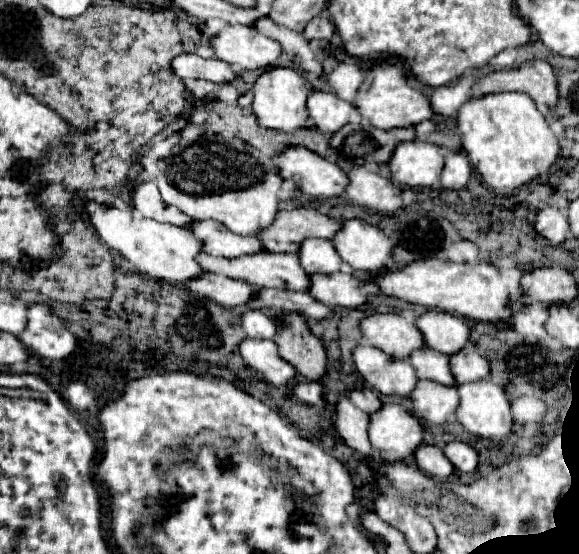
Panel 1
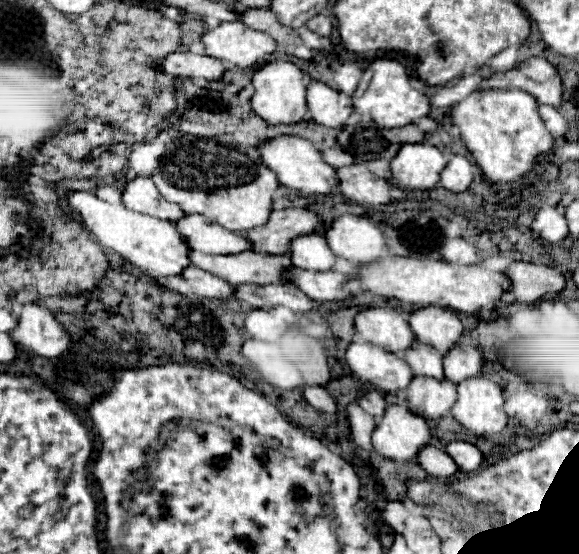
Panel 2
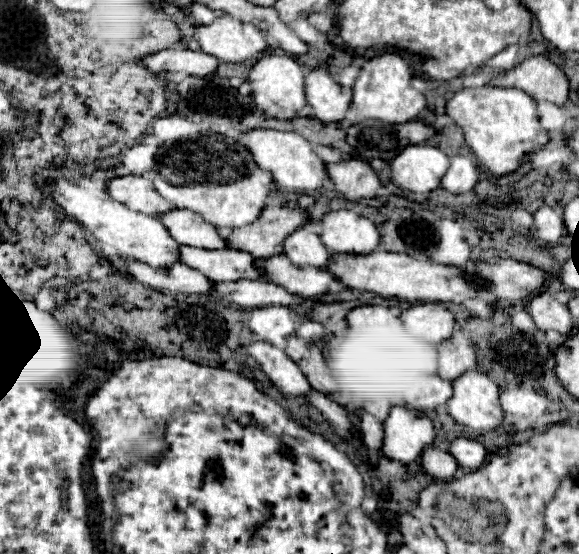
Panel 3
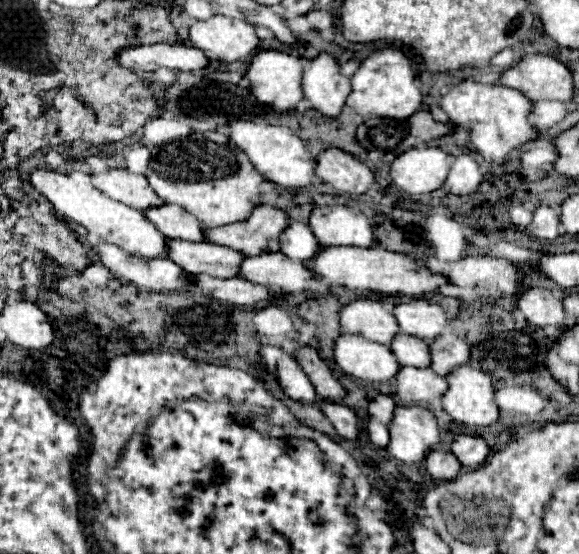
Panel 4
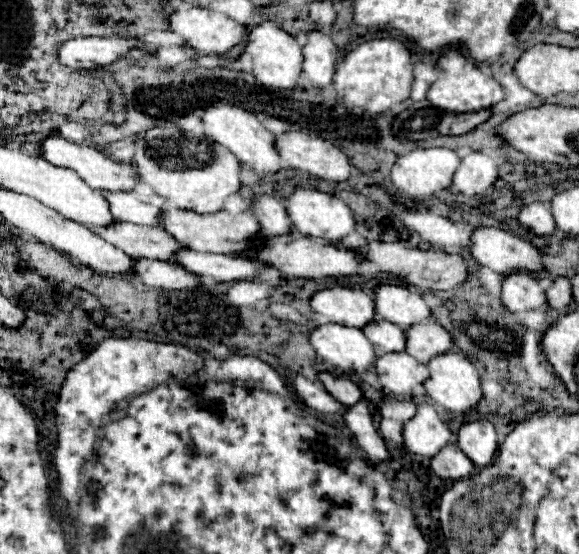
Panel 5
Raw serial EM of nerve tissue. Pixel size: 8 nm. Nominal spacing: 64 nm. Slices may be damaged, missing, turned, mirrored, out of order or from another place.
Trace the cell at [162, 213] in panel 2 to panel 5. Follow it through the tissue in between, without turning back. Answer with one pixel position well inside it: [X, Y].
[94, 168]

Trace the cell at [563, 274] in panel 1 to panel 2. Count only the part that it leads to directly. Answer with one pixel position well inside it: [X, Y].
[532, 283]

